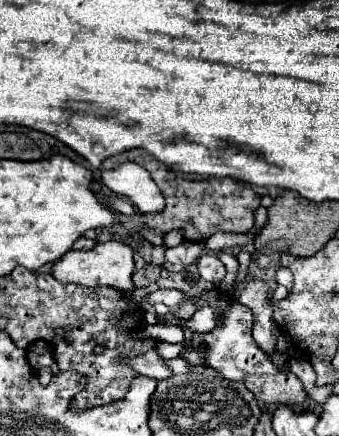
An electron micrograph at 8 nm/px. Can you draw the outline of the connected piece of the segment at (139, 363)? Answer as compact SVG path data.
M149 350L147 354L143 354L143 356L139 356L139 358L133 358L129 364L131 364L139 374L151 376L151 378L155 378L155 380L167 380L167 378L173 376L171 368L167 366L167 360L161 358L161 356L157 354L157 350Z

